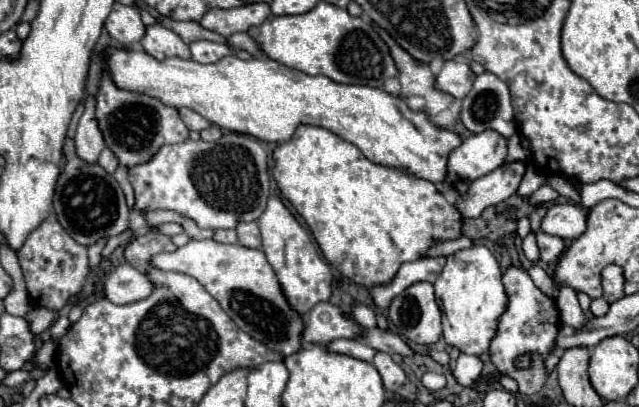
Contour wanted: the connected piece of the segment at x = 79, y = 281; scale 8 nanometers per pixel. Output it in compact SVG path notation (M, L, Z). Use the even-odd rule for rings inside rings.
M51 214L23 244L17 252L21 270L25 272L25 282L29 296L37 306L47 306L51 310L61 310L67 300L81 290L89 276L87 248L81 248L63 228L57 224L57 218Z

